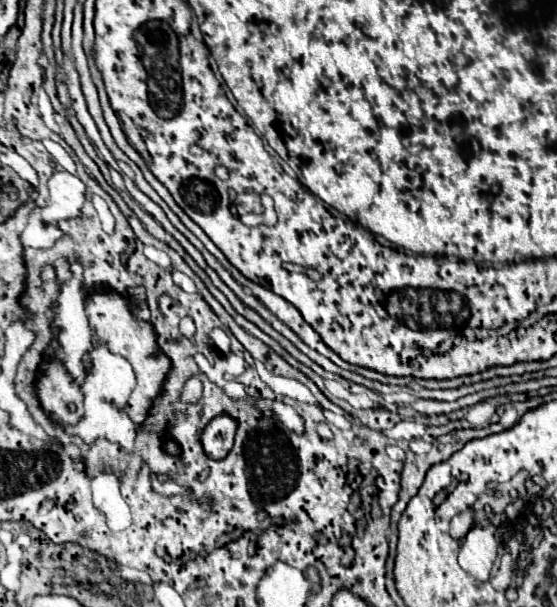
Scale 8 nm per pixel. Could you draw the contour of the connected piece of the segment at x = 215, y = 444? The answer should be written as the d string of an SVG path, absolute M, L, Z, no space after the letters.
M217 416L207 424L201 443L205 453L212 459L223 459L232 448L236 432L236 422L230 416Z

